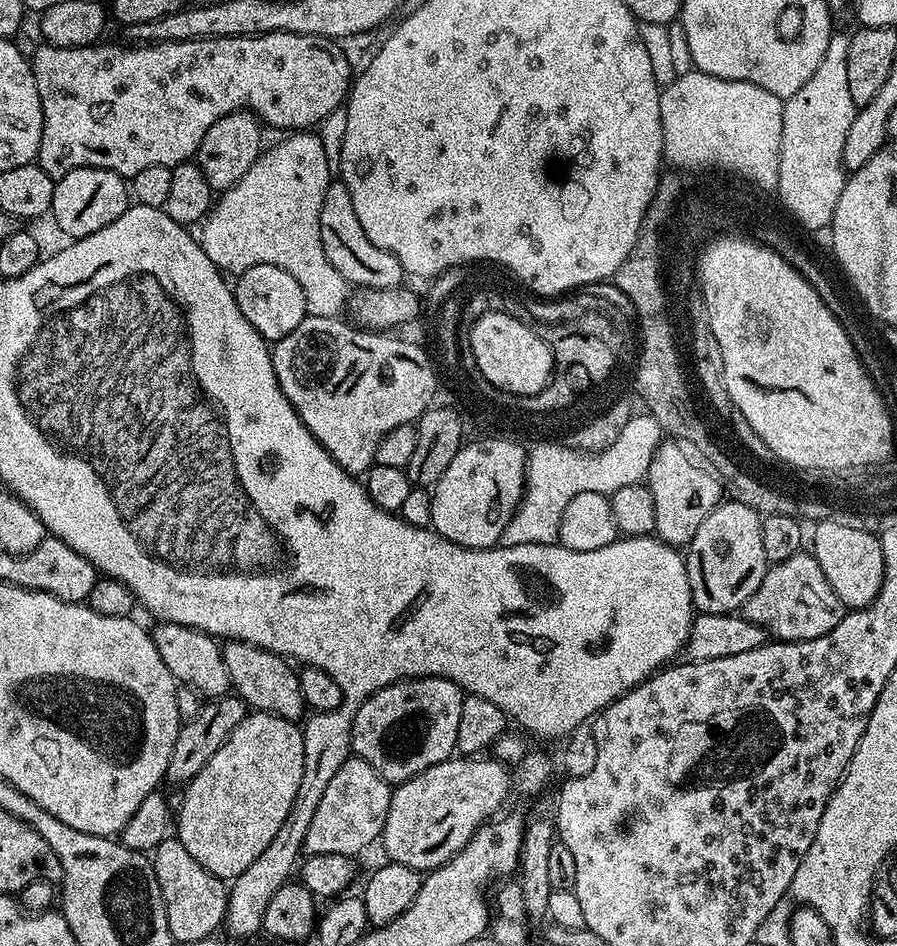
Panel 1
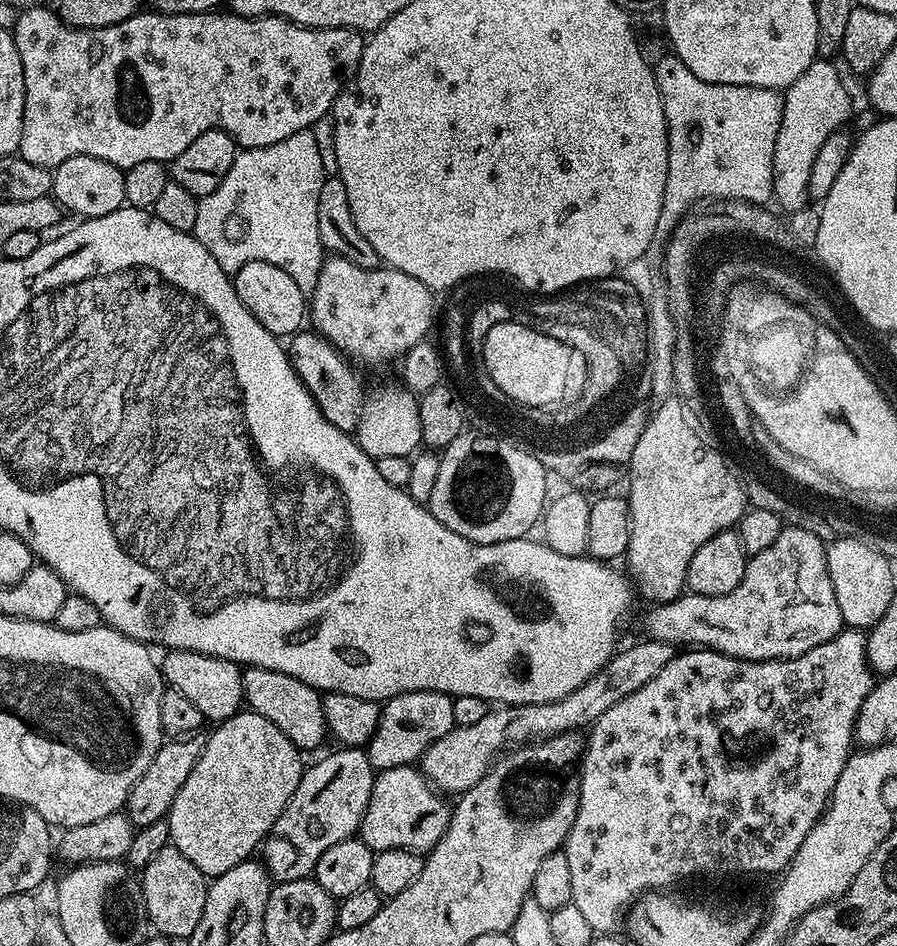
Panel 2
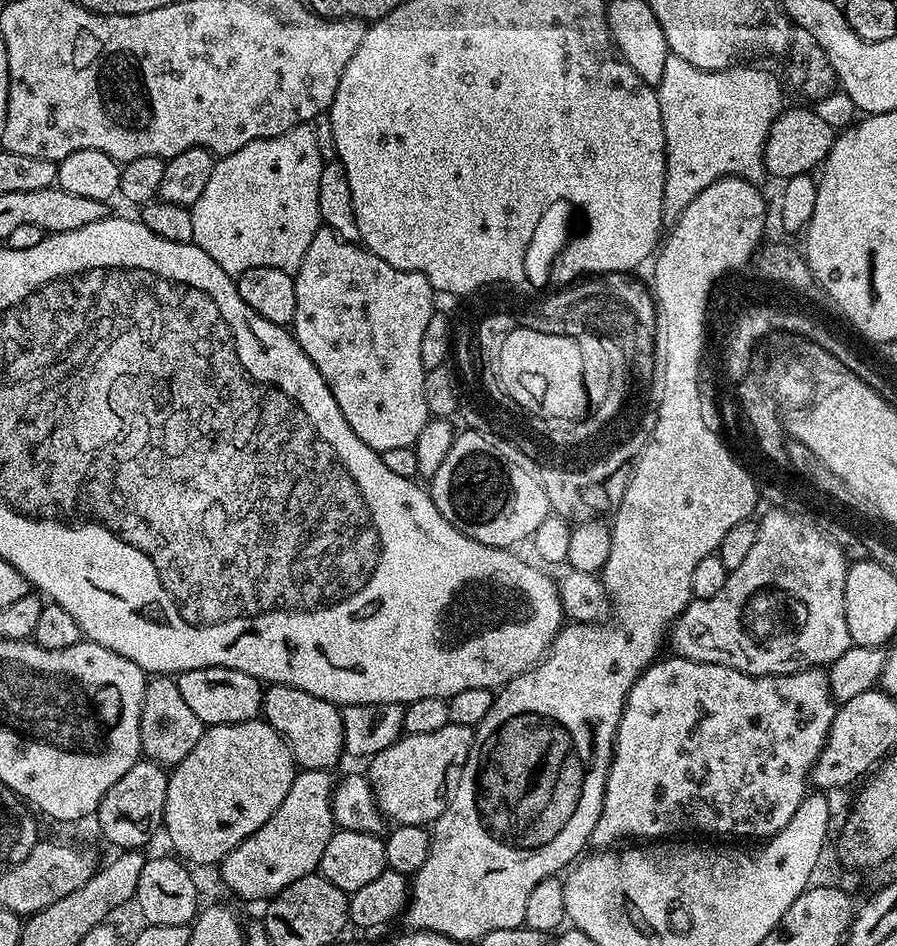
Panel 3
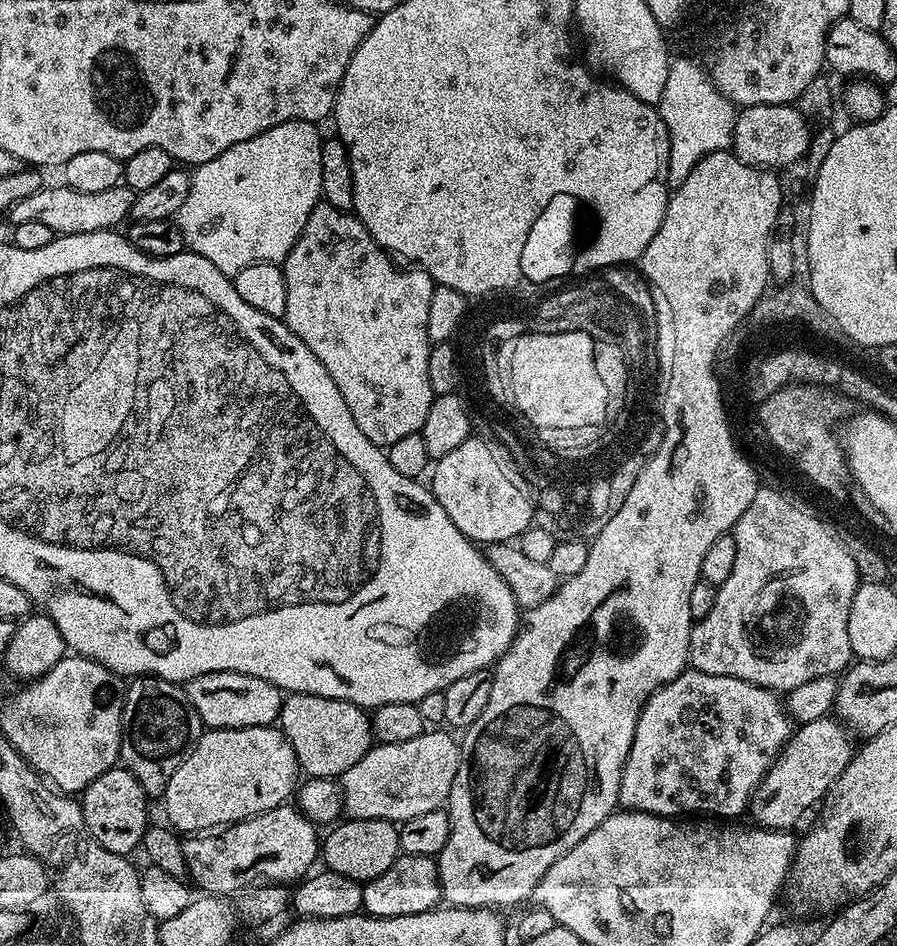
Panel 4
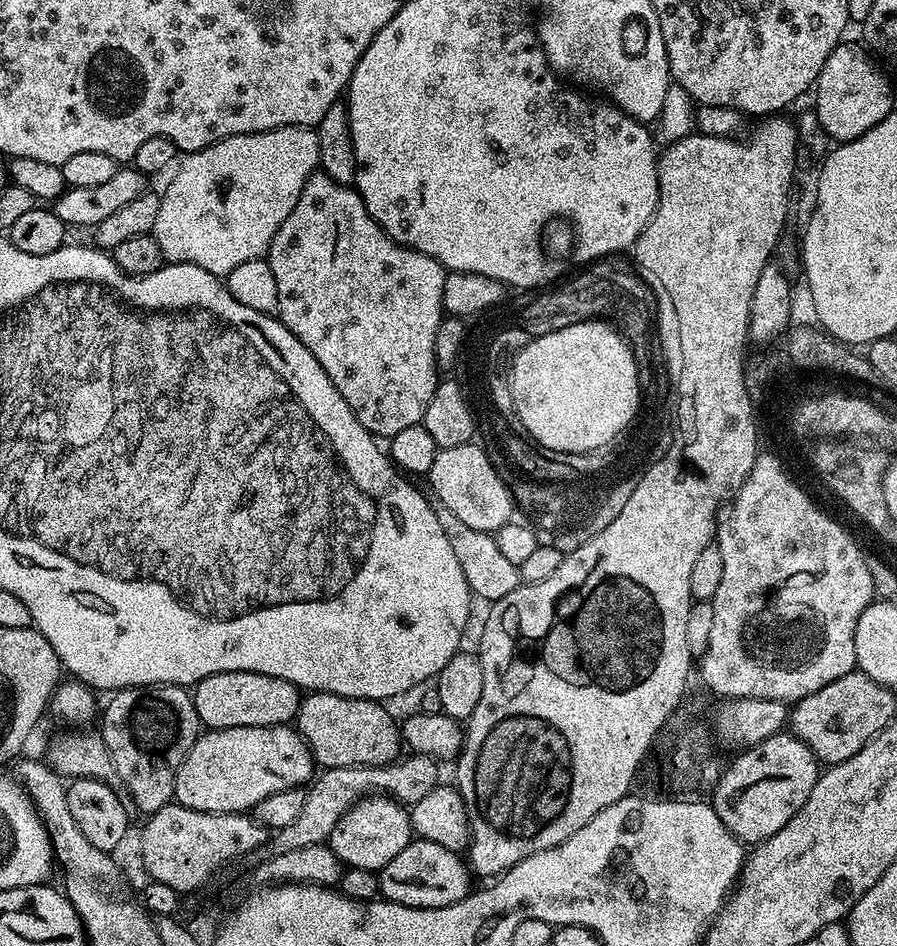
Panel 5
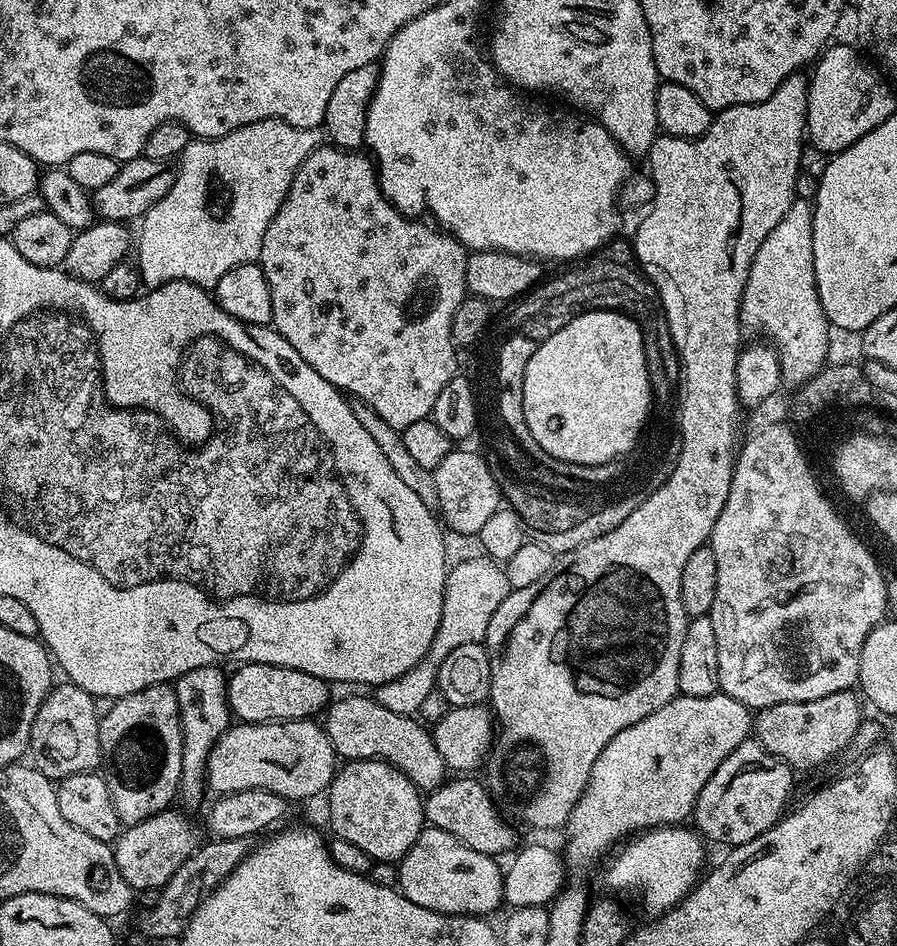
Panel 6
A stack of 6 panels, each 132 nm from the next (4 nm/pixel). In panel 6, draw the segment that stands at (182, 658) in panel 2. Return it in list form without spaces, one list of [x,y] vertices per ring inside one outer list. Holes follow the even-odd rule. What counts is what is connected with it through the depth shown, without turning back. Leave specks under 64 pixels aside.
[[[241,663],[236,673],[228,676],[228,710],[245,724],[270,724],[273,720],[306,720],[316,718],[330,703],[329,685],[314,674],[269,664]]]

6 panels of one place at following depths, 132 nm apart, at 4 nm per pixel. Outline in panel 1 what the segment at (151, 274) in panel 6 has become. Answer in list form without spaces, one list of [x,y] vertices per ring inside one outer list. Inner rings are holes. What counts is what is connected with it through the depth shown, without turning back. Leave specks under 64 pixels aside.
[[[296,130],[285,135],[288,137],[278,141],[273,148],[265,147],[254,166],[250,166],[239,182],[226,189],[215,201],[212,211],[199,225],[198,239],[202,250],[206,250],[206,258],[210,258],[221,273],[239,274],[259,264],[273,264],[278,266],[278,270],[286,270],[286,274],[302,286],[308,315],[330,318],[339,317],[345,311],[350,299],[350,285],[338,270],[334,270],[334,266],[330,266],[330,258],[326,258],[326,250],[322,250],[320,211],[334,172],[328,169],[328,152],[316,134],[312,130]]]

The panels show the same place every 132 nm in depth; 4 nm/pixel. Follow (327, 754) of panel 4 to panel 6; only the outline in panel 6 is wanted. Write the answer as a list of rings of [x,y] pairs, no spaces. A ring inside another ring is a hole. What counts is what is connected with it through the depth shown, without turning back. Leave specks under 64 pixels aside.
[[[371,695],[333,699],[323,713],[322,727],[337,757],[345,761],[386,760],[421,790],[436,788],[446,779],[442,754],[434,746],[431,731],[415,715],[403,716],[386,710]]]

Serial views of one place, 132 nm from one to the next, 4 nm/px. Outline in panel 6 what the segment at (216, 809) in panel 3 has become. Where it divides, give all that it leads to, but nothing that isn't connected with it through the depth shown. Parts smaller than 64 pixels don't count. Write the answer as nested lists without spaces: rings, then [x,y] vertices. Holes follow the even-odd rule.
[[[315,719],[273,720],[270,724],[236,722],[210,750],[206,784],[216,794],[261,788],[293,802],[327,793],[337,767],[334,746]]]

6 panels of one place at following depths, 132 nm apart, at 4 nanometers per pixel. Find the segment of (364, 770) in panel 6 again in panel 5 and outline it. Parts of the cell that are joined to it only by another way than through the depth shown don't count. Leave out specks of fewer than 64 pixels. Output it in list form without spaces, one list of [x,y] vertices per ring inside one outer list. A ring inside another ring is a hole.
[[[373,794],[363,796],[355,806],[346,810],[346,814],[342,814],[342,818],[338,818],[338,826],[330,830],[326,843],[347,867],[379,873],[388,865],[390,858],[406,850],[413,838],[409,809],[391,796]]]

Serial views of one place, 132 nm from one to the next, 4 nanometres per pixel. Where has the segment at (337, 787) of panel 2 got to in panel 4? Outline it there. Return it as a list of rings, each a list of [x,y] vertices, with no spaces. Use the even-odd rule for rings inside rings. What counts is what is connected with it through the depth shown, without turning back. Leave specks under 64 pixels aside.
[[[285,802],[257,816],[251,816],[236,824],[221,827],[215,834],[189,835],[182,844],[185,864],[188,867],[188,876],[193,885],[196,883],[200,887],[201,893],[225,898],[235,897],[237,894],[257,886],[266,884],[287,885],[288,880],[292,880],[291,882],[299,881],[309,875],[310,869],[313,867],[311,864],[315,860],[317,863],[318,836],[316,840],[316,832],[318,832],[317,825],[307,820],[300,813],[299,808]]]

